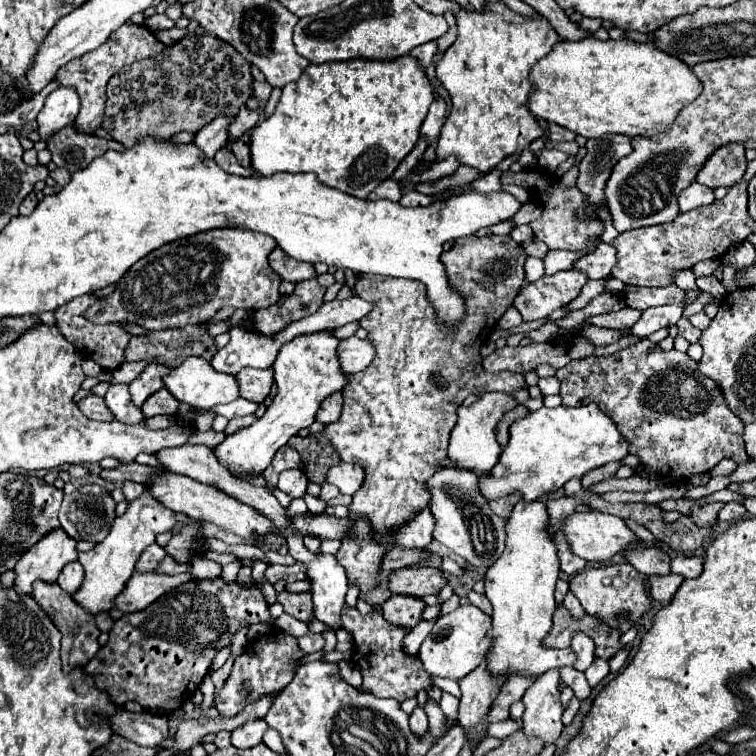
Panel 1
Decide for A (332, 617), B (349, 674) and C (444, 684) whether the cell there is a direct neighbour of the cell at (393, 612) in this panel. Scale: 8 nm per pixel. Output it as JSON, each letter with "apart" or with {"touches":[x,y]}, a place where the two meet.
{"A":"apart","B":"apart","C":"apart"}

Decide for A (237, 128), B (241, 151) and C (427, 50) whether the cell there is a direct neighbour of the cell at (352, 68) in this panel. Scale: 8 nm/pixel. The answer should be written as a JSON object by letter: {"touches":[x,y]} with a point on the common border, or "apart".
{"A":{"touches":[256,125]},"B":{"touches":[250,154]},"C":{"touches":[417,61]}}

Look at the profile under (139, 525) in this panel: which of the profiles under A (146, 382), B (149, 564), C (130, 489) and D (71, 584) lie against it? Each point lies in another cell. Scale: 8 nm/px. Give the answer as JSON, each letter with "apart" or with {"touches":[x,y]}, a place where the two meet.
{"A":"apart","B":{"touches":[141,552]},"C":{"touches":[136,497]},"D":{"touches":[83,576]}}

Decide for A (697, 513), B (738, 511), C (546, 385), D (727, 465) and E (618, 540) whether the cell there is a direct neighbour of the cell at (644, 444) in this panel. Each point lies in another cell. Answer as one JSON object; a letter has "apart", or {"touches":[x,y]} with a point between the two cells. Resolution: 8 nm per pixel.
{"A":"apart","B":"apart","C":{"touches":[559,383]},"D":{"touches":[721,460]},"E":"apart"}

